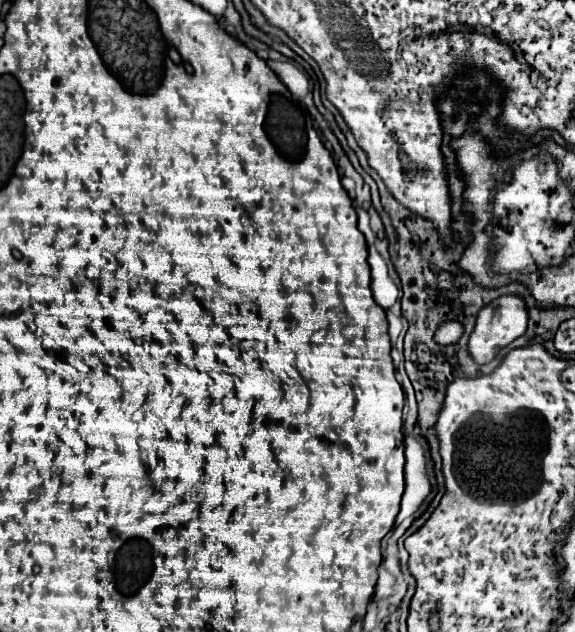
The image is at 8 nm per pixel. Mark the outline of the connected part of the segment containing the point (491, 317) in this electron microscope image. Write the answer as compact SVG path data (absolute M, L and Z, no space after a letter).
M504 294L500 296L498 300L486 304L480 312L478 312L478 318L476 318L476 328L468 340L468 350L472 354L472 358L478 362L478 364L486 364L490 362L500 348L508 346L512 340L516 340L518 336L522 336L526 332L526 320L528 320L528 314L526 314L526 302L518 296L518 294Z

